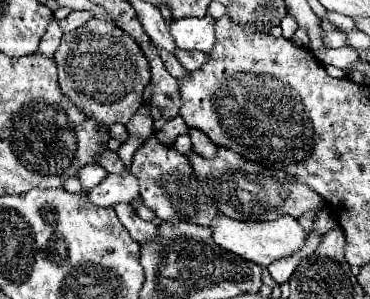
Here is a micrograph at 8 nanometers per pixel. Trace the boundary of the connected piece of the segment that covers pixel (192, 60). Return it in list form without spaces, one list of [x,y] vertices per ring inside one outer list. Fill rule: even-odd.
[[[178,51],[178,53],[176,53],[176,59],[178,59],[188,71],[198,71],[198,69],[210,59],[210,55],[208,55],[208,53],[202,53],[202,51]]]

